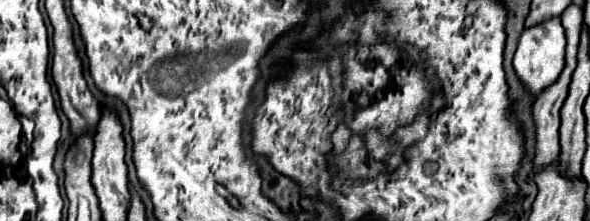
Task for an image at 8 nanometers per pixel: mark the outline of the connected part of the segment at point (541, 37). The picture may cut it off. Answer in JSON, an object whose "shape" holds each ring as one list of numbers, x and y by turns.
{"shape":[[551,18,551,22,541,22,541,26,533,26,533,30,523,30,513,58,513,66,529,94,539,96,543,88,551,86,557,80,565,64,563,54,565,54,565,30,561,26,561,18]]}

